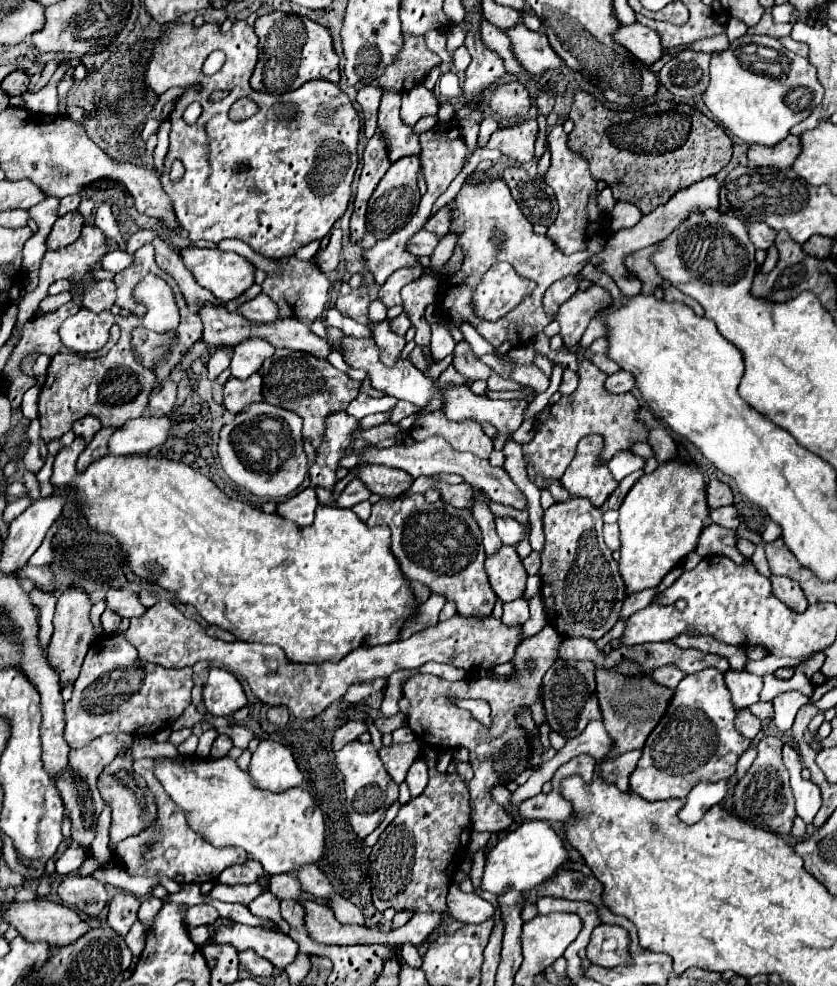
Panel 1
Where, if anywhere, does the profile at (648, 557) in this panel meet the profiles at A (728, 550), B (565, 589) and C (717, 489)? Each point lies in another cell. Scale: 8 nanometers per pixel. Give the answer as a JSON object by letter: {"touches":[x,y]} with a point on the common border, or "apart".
{"A":{"touches":[698,539]},"B":{"touches":[628,491]},"C":{"touches":[706,495]}}

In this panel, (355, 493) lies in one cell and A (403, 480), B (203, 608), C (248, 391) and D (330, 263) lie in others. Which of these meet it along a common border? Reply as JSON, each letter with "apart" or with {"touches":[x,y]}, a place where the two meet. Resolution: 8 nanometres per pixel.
{"A":{"touches":[365,484]},"B":{"touches":[344,506]},"C":"apart","D":"apart"}

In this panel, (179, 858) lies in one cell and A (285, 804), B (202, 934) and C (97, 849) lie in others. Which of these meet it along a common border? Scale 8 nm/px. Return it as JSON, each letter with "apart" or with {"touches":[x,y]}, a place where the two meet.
{"A":{"touches":[186,816]},"B":"apart","C":{"touches":[111,855]}}

